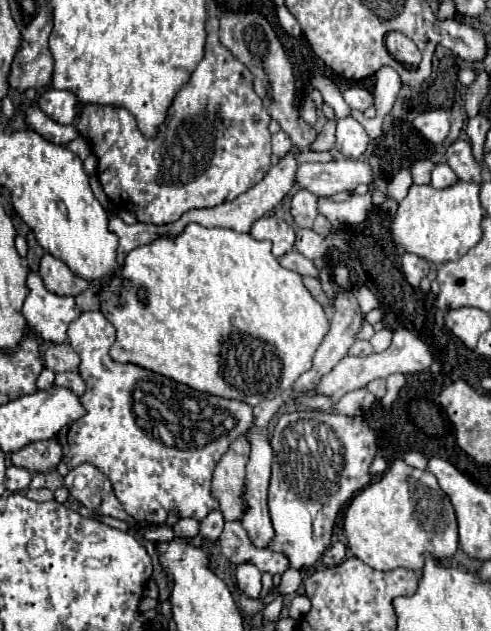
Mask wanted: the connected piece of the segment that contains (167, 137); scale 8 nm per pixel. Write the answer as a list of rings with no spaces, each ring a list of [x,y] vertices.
[[[215,17],[207,19],[205,31],[205,55],[191,73],[191,79],[177,91],[167,111],[165,127],[161,125],[155,137],[145,137],[135,117],[119,105],[85,105],[75,123],[81,137],[87,139],[91,153],[97,157],[97,177],[103,191],[117,209],[133,211],[141,223],[167,225],[191,209],[209,209],[233,201],[255,187],[271,167],[272,134],[267,129],[271,117],[251,87],[253,75],[221,45],[219,21]]]

